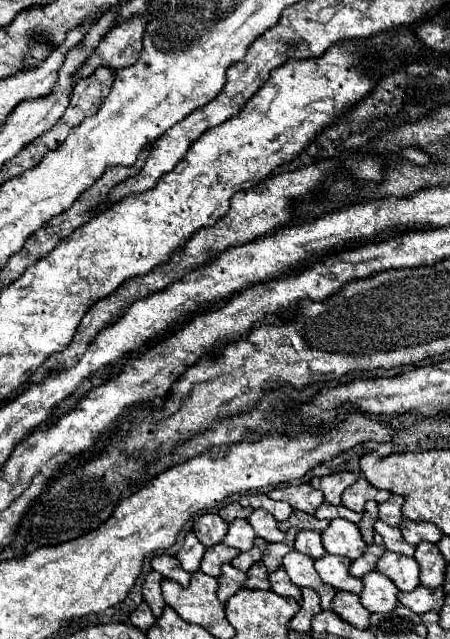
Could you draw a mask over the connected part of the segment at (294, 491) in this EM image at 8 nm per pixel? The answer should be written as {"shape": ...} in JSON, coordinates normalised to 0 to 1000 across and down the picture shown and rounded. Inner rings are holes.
{"shape":[[[687,757],[611,764],[611,767],[598,770],[598,776],[607,782],[629,782],[629,786],[647,789],[656,798],[669,798],[669,801],[682,801],[682,804],[700,804],[700,798],[722,782],[718,773],[709,767],[700,767],[696,761],[687,761]]]}

